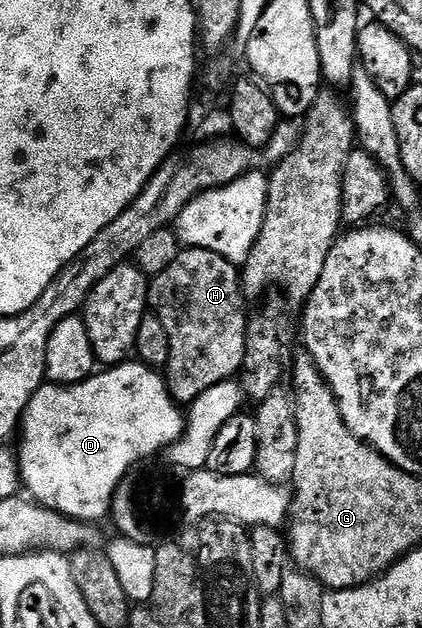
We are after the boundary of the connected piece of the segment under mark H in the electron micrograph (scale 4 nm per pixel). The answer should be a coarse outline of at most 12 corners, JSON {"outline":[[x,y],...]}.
{"outline":[[181,248],[151,278],[170,335],[166,380],[187,407],[239,374],[241,270]]}

